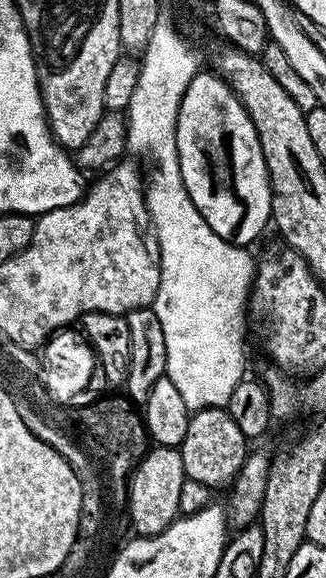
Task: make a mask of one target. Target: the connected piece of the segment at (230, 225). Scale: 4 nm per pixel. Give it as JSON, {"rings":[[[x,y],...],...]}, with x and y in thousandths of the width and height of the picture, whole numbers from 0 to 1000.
{"rings":[[[617,121],[589,135],[583,147],[571,154],[571,161],[558,168],[558,182],[546,189],[540,247],[558,258],[558,294],[564,299],[571,334],[583,334],[583,348],[595,348],[595,355],[607,362],[607,369],[620,369],[632,389],[644,389],[644,396],[656,396],[656,403],[669,403],[669,410],[706,417],[724,427],[761,427],[807,403],[810,391],[825,391],[834,375],[834,313],[822,308],[822,287],[810,277],[804,251],[791,244],[791,230],[779,223],[779,209],[767,209],[761,192],[742,182],[742,175],[699,152],[696,144],[672,130],[653,126],[647,121],[638,121],[641,125],[635,121]]]}

